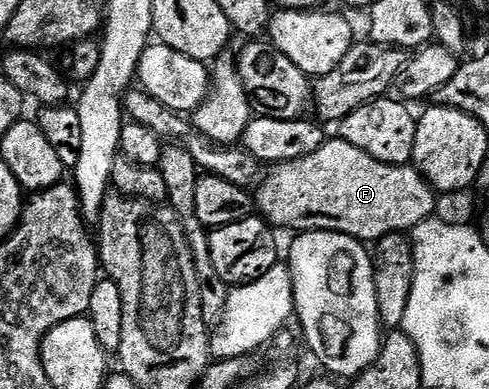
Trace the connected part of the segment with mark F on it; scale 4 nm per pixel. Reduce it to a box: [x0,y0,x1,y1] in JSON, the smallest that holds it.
[255,136,437,244]

